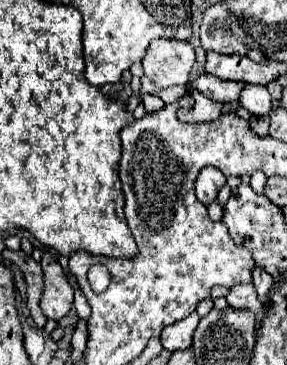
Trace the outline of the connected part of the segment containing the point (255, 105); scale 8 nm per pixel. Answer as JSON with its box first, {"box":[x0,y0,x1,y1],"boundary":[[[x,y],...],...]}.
{"box":[239,84,271,116],"boundary":[[[259,84],[245,86],[245,90],[239,98],[239,104],[255,116],[267,116],[271,112],[271,96],[269,96],[267,88],[259,86]]]}

